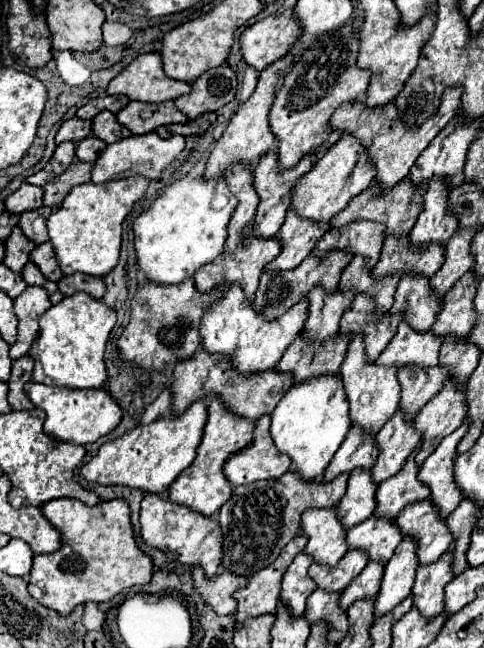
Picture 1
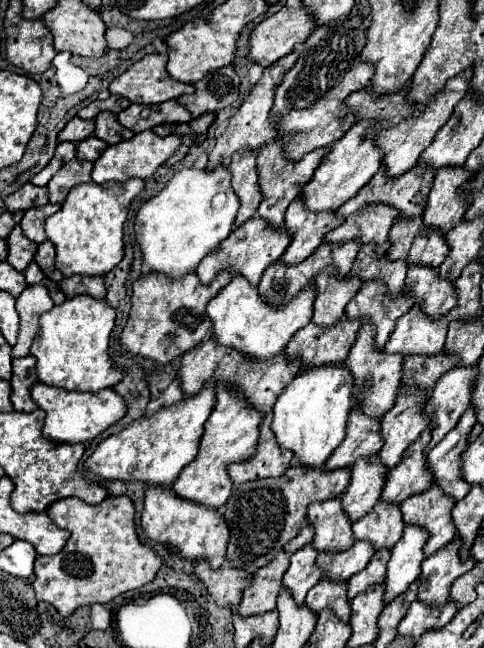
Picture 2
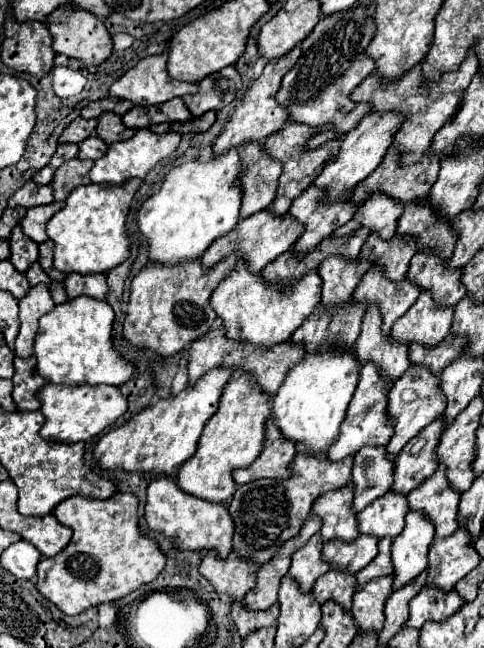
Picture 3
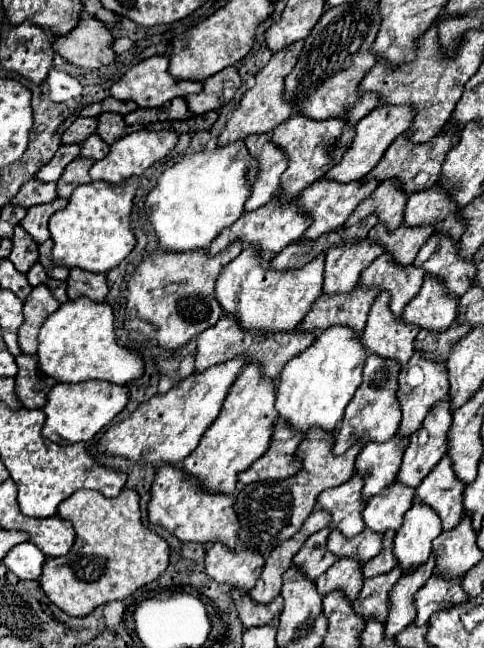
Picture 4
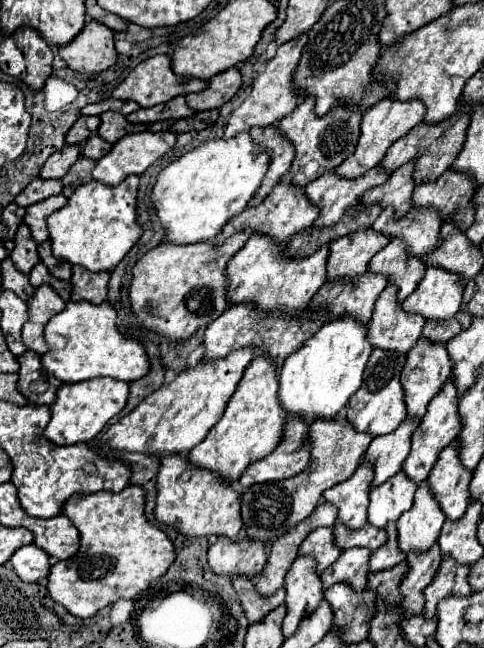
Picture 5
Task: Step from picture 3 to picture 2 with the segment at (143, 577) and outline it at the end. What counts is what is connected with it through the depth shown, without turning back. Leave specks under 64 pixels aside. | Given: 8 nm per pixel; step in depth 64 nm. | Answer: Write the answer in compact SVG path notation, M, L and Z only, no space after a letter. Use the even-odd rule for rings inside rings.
M108 496L100 504L86 504L80 498L62 498L60 502L54 502L48 508L48 516L52 518L56 526L70 530L72 536L68 538L68 544L56 556L38 556L34 564L32 586L34 586L36 598L52 604L64 616L70 616L74 610L96 604L96 602L108 604L116 596L152 582L156 572L162 566L162 558L158 556L158 552L142 544L136 534L134 504L128 496Z

